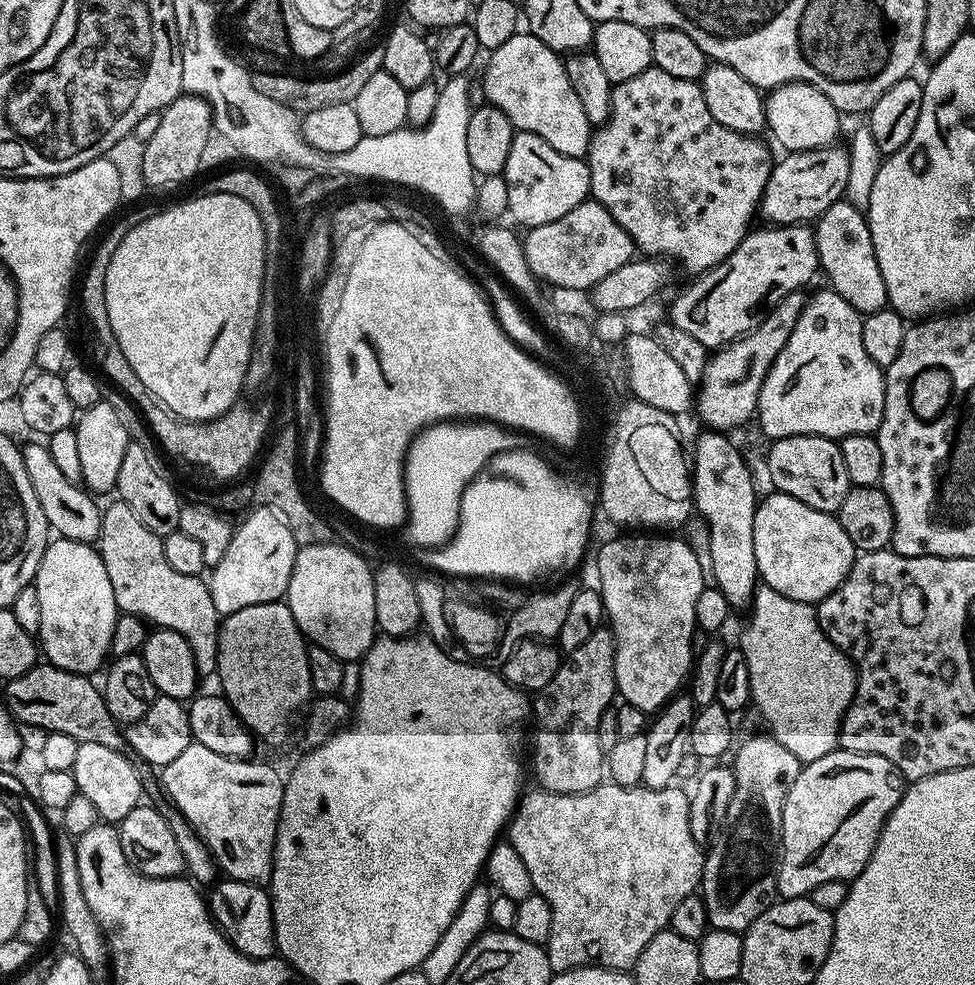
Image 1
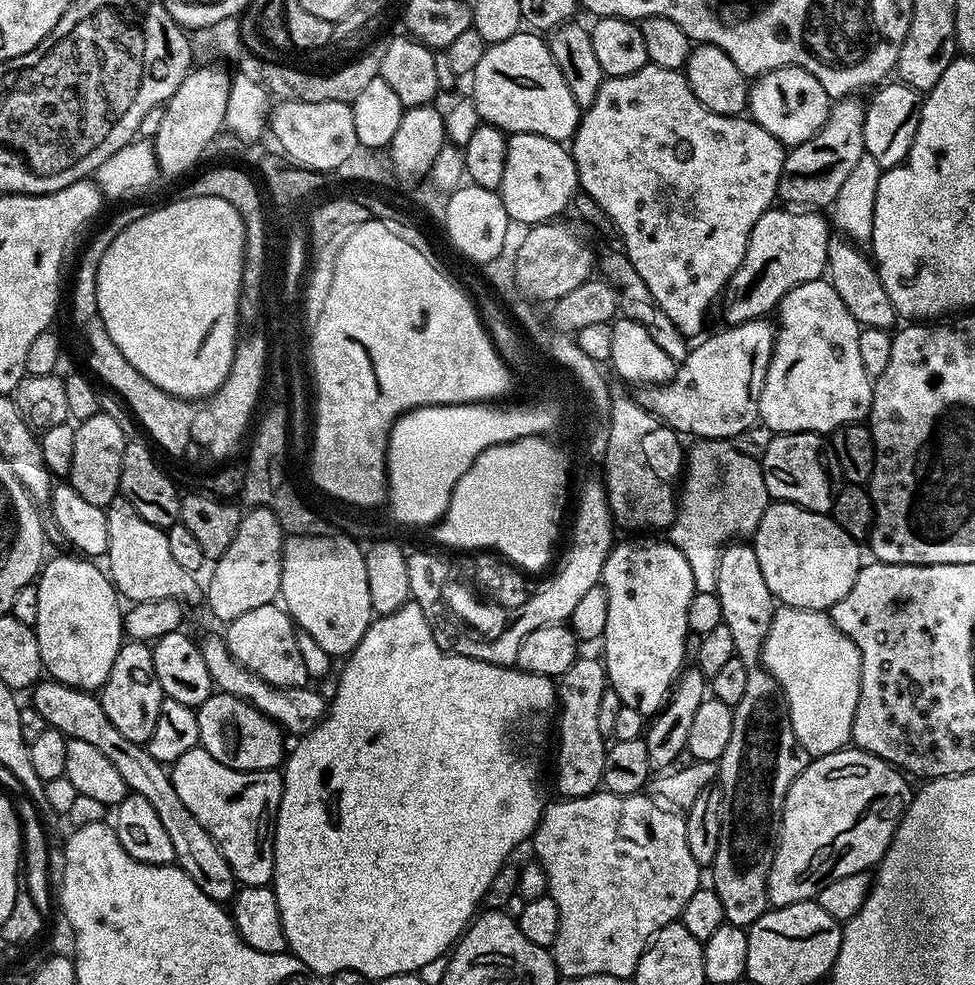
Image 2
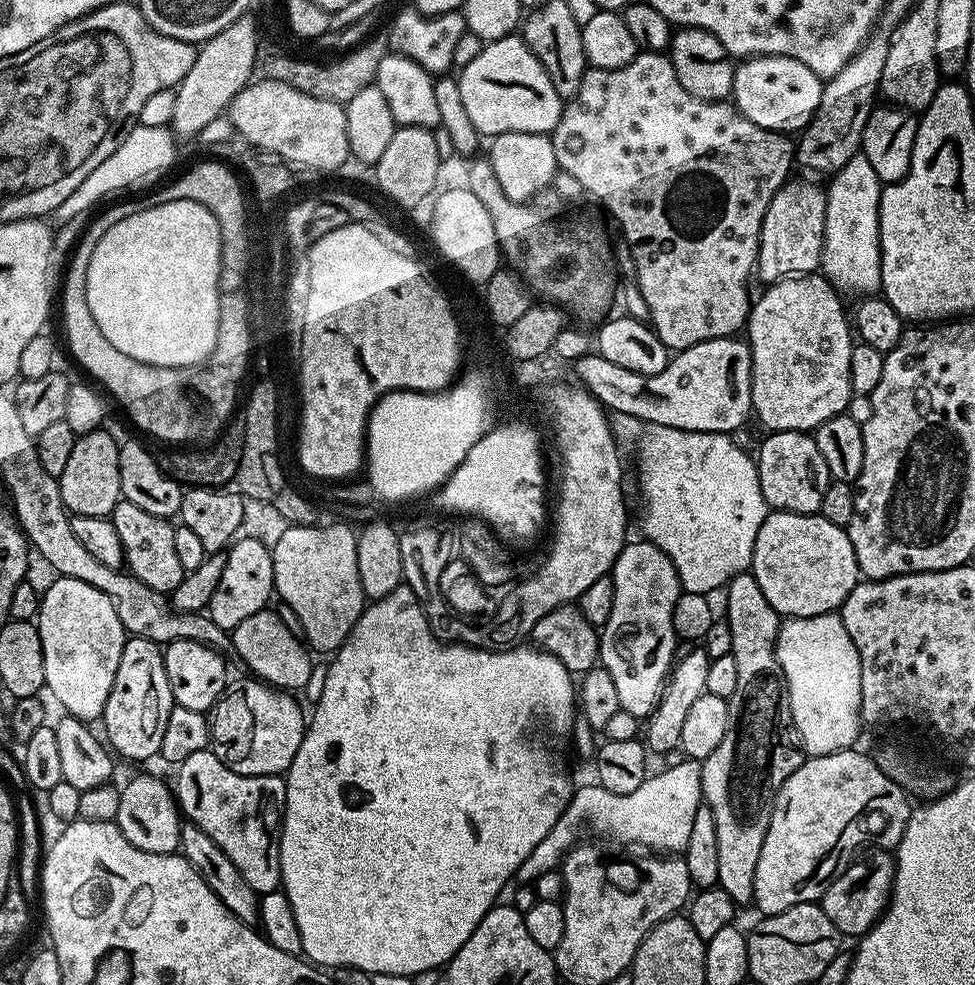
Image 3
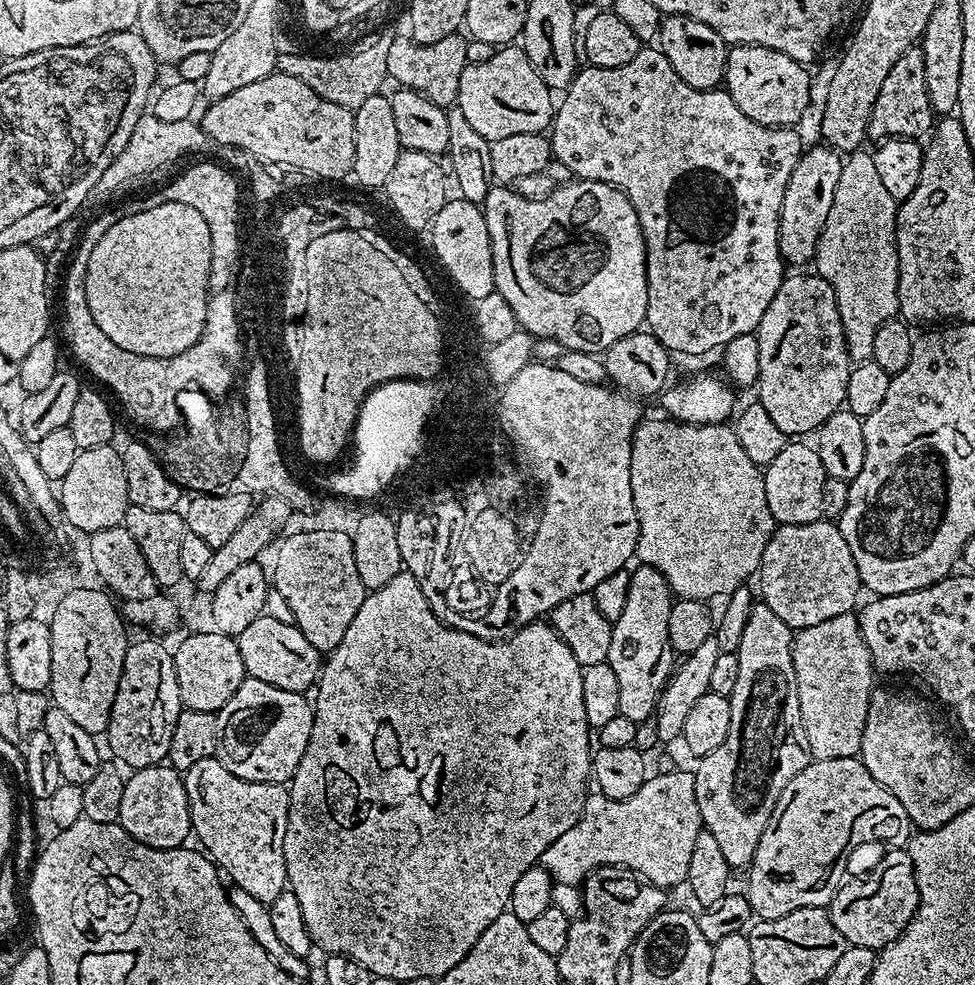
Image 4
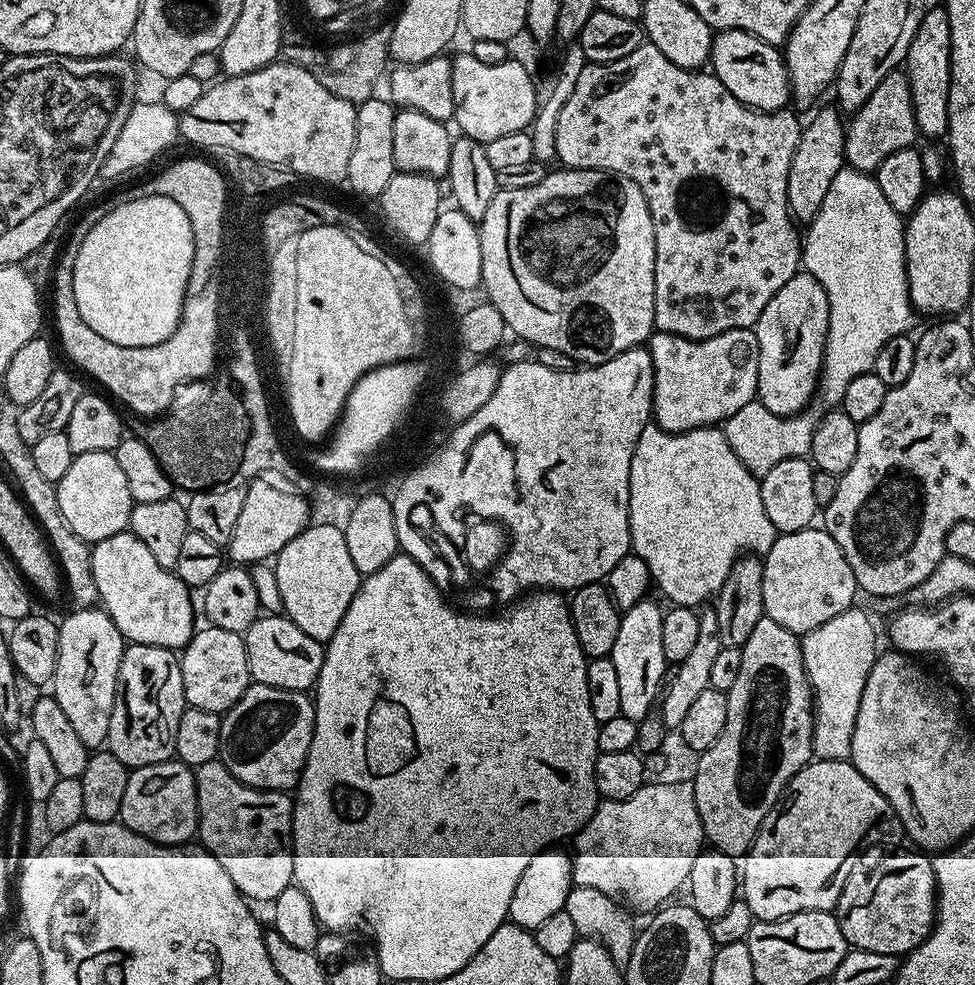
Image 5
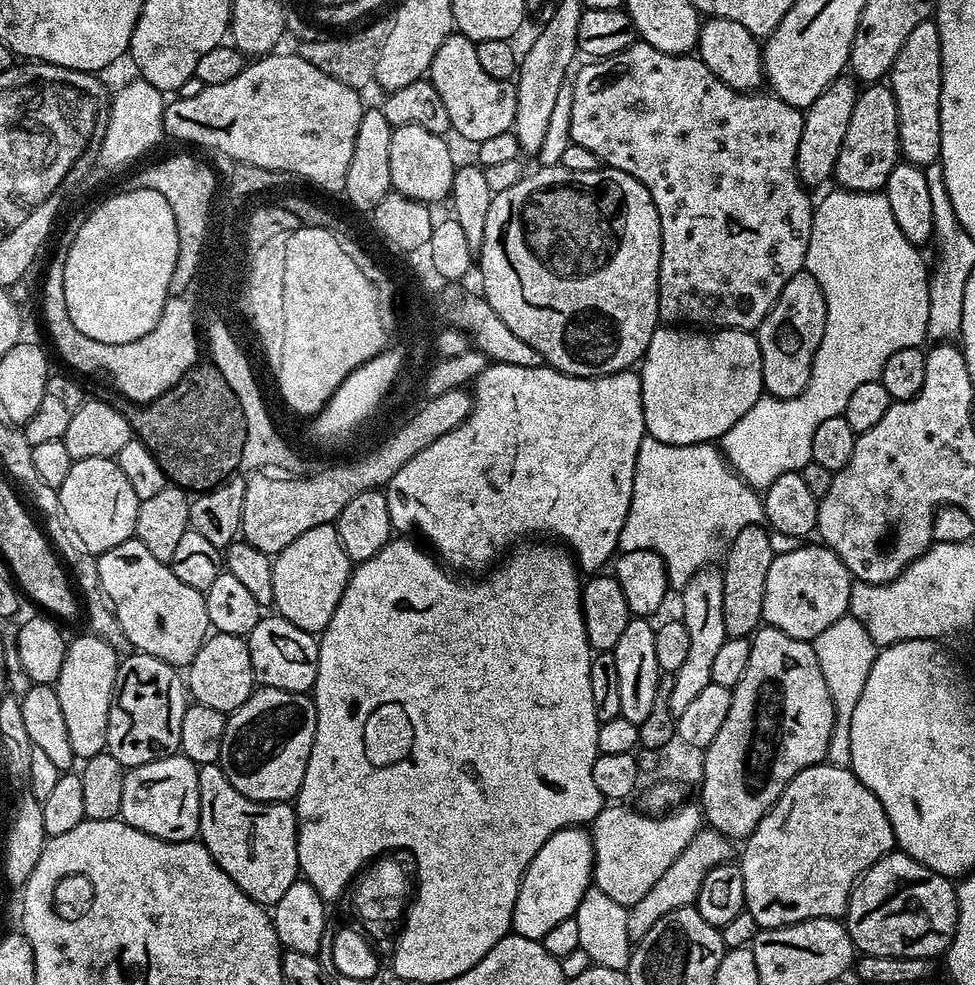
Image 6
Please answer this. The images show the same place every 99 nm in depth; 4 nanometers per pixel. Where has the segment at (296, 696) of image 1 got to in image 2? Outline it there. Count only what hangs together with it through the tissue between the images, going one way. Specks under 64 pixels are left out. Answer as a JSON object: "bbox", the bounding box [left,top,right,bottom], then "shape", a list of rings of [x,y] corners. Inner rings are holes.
{"bbox":[223,603,310,688],"shape":[[[279,603],[257,606],[255,610],[242,614],[242,618],[234,618],[227,628],[228,632],[223,633],[224,641],[228,643],[232,657],[243,668],[258,674],[258,678],[264,678],[274,686],[302,688],[309,683],[310,677],[295,641],[297,629],[292,617]]]}

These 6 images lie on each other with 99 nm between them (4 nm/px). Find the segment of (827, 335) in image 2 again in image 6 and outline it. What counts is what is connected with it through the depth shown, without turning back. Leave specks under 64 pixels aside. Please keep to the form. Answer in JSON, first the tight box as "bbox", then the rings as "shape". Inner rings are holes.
{"bbox":[756,270,826,400],"shape":[[[802,270],[782,286],[782,294],[774,302],[774,306],[766,314],[756,332],[756,340],[760,344],[762,354],[762,378],[764,392],[776,396],[780,400],[794,398],[806,390],[806,382],[810,382],[810,370],[814,362],[814,354],[822,342],[822,334],[826,330],[826,302],[820,289],[820,284],[807,270]]]}

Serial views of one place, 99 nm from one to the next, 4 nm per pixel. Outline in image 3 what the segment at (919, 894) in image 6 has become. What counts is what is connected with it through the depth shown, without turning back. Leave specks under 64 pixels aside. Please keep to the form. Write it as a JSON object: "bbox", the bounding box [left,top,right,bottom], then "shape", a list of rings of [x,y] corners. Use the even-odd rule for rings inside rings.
{"bbox":[822,852,896,938],"shape":[[[880,852],[868,864],[864,876],[855,872],[855,867],[848,867],[837,880],[833,880],[831,886],[822,897],[822,907],[826,918],[834,922],[834,926],[840,931],[841,937],[859,938],[876,925],[877,920],[884,915],[892,895],[892,886],[896,881],[896,861],[891,855]]]}

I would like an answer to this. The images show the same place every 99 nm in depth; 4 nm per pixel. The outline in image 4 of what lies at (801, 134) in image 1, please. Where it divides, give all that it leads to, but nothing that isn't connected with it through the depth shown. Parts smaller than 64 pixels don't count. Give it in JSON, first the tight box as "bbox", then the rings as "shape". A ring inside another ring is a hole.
{"bbox":[723,44,809,128],"shape":[[[738,44],[727,49],[724,57],[723,87],[734,98],[738,110],[759,124],[769,124],[772,128],[799,125],[800,115],[808,108],[809,69],[786,54],[763,48],[757,44]]]}

